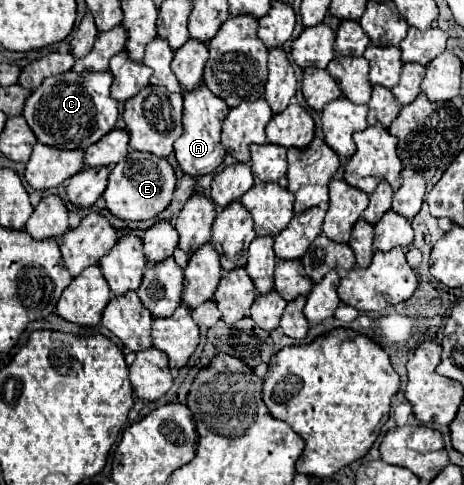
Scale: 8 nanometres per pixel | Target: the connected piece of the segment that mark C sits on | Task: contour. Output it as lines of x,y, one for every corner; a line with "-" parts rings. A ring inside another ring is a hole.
63,72
49,76
25,102
23,116
37,140
57,148
87,148
107,134
119,118
119,102
111,98
109,86
113,82
111,72

